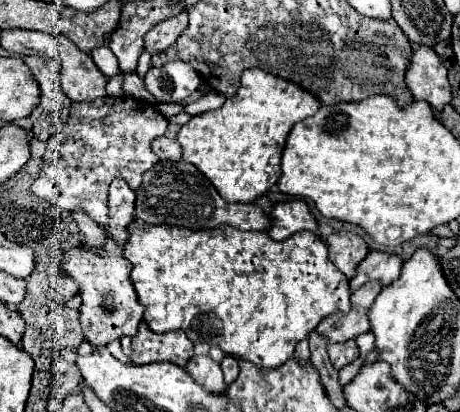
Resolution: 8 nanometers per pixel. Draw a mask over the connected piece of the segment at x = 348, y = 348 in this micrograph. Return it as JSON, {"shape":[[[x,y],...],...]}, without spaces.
{"shape":[[[344,341],[344,343],[334,343],[334,345],[328,345],[328,357],[330,357],[330,363],[334,365],[334,369],[342,369],[346,367],[348,363],[356,361],[358,357],[358,347],[356,347],[356,341]]]}

